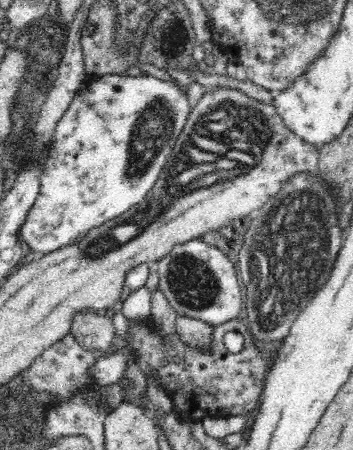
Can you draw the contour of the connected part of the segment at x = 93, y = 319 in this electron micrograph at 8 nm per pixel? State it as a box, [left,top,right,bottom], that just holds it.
[70,310,115,348]

